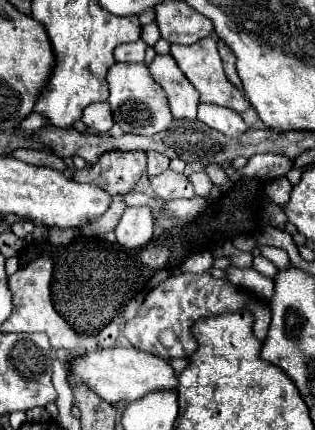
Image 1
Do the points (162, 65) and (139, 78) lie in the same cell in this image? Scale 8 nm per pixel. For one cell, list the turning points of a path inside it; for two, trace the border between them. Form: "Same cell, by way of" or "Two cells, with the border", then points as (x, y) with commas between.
Two cells, with the border (148, 66), (153, 81), (165, 92), (166, 102), (175, 119)

